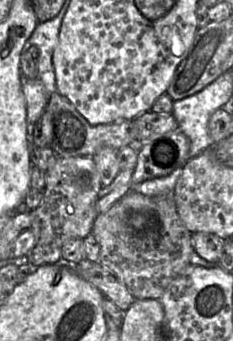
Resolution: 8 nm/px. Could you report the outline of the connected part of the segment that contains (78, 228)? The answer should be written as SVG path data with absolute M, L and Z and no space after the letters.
M56 157L54 165L45 174L42 201L36 209L30 211L30 214L39 222L40 237L25 259L29 265L38 268L42 264L63 263L61 252L63 245L70 240L84 239L92 233L94 221L98 215L96 202L101 188L100 176L92 157Z

